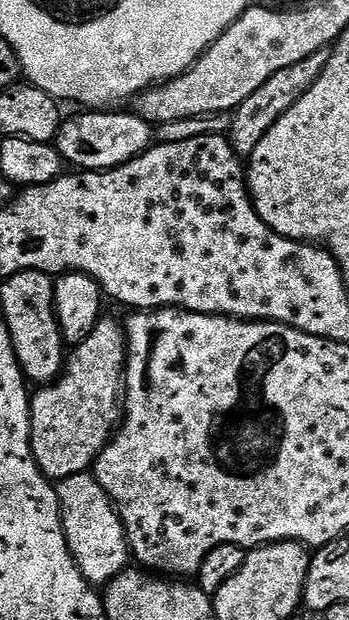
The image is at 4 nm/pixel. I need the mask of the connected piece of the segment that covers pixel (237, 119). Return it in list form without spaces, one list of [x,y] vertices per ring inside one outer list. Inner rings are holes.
[[[317,51],[312,53],[312,57],[304,57],[304,61],[296,61],[296,65],[288,65],[288,69],[280,69],[280,73],[272,73],[272,77],[268,77],[268,81],[264,81],[264,85],[260,85],[260,89],[248,97],[248,101],[240,104],[238,110],[233,112],[228,132],[230,144],[239,157],[251,155],[256,145],[260,145],[264,133],[268,133],[268,129],[272,129],[272,125],[276,125],[276,121],[280,121],[280,117],[284,117],[284,113],[288,113],[288,109],[292,109],[292,105],[296,105],[296,101],[300,101],[308,89],[312,89],[327,58],[326,51]]]

